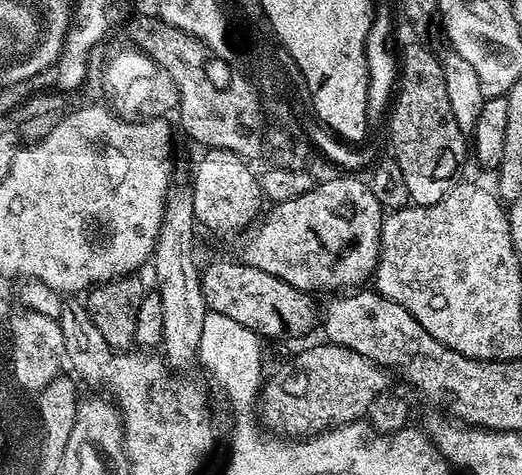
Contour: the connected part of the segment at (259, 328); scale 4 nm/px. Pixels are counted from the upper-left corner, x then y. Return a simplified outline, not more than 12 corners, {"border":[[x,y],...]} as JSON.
{"border":[[238,260],[202,270],[210,311],[266,340],[319,323],[308,291]]}

